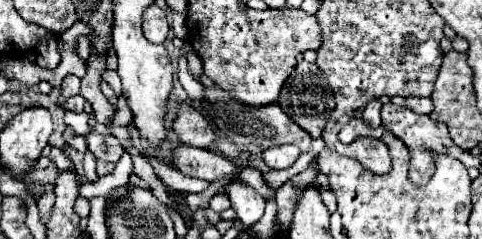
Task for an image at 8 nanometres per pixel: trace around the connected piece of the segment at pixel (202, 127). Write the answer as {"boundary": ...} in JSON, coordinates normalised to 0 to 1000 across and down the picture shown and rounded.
{"boundary":[[[378,439],[369,498],[357,515],[357,540],[382,598],[398,615],[436,615],[440,590],[448,582],[432,506],[419,481],[411,481],[402,456]]]}

